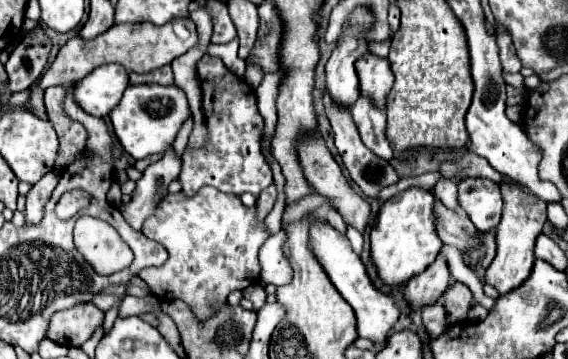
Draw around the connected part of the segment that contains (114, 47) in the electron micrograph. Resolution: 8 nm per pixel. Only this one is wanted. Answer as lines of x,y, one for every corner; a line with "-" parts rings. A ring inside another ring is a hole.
190,17
186,19
174,19
162,27
156,27
154,23
122,23
122,25
112,25
106,33
94,37
94,41
86,41
82,37
72,37
60,51
50,69
44,73
40,79
40,87
52,87
52,85
64,85
64,83
76,83
86,73
94,71
100,65
106,63
118,63
128,73
148,73
158,67
164,67
172,63
176,57
184,55
188,49
192,49
198,43
198,33

